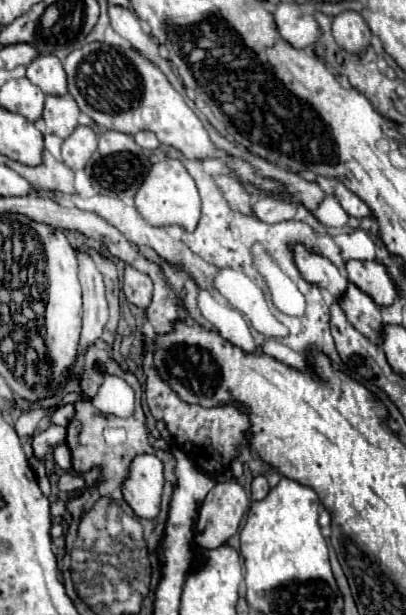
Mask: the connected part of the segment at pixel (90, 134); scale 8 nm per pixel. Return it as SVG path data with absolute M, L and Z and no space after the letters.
M77 126L75 132L69 138L65 138L61 156L71 170L81 170L93 156L95 148L97 148L97 132L91 126Z

